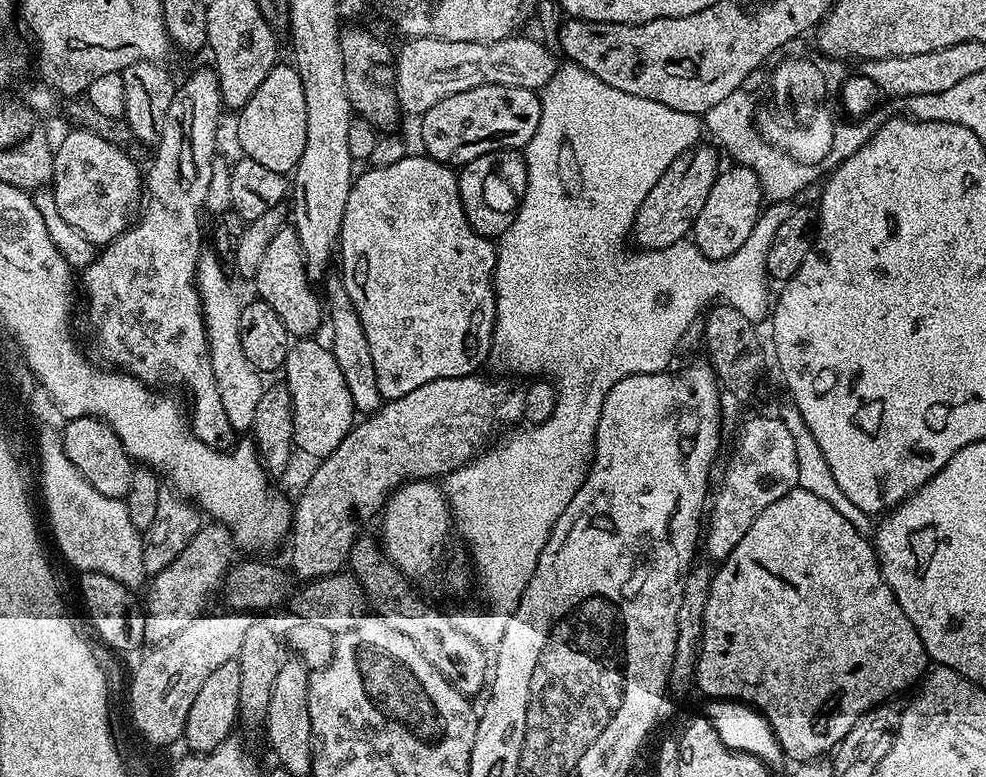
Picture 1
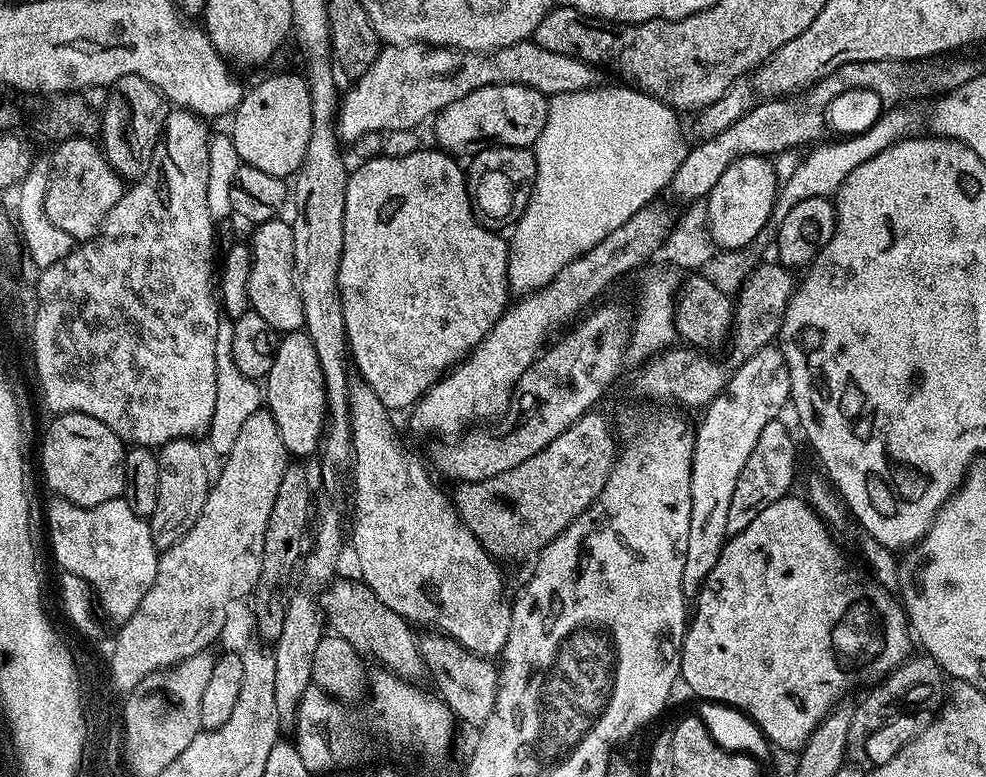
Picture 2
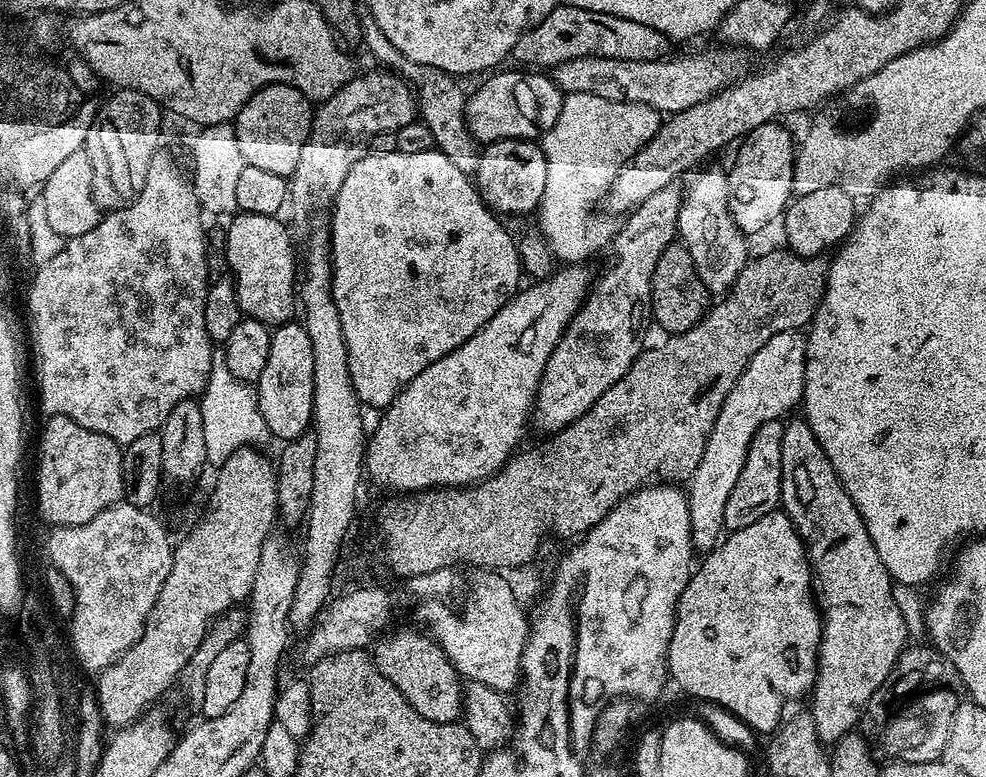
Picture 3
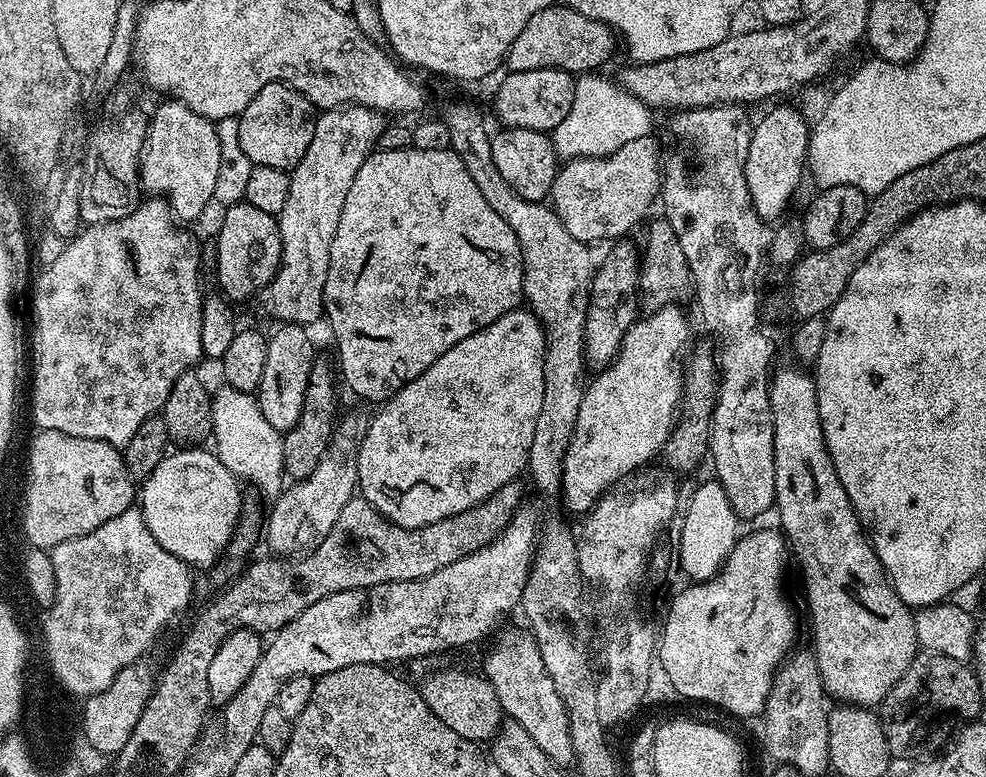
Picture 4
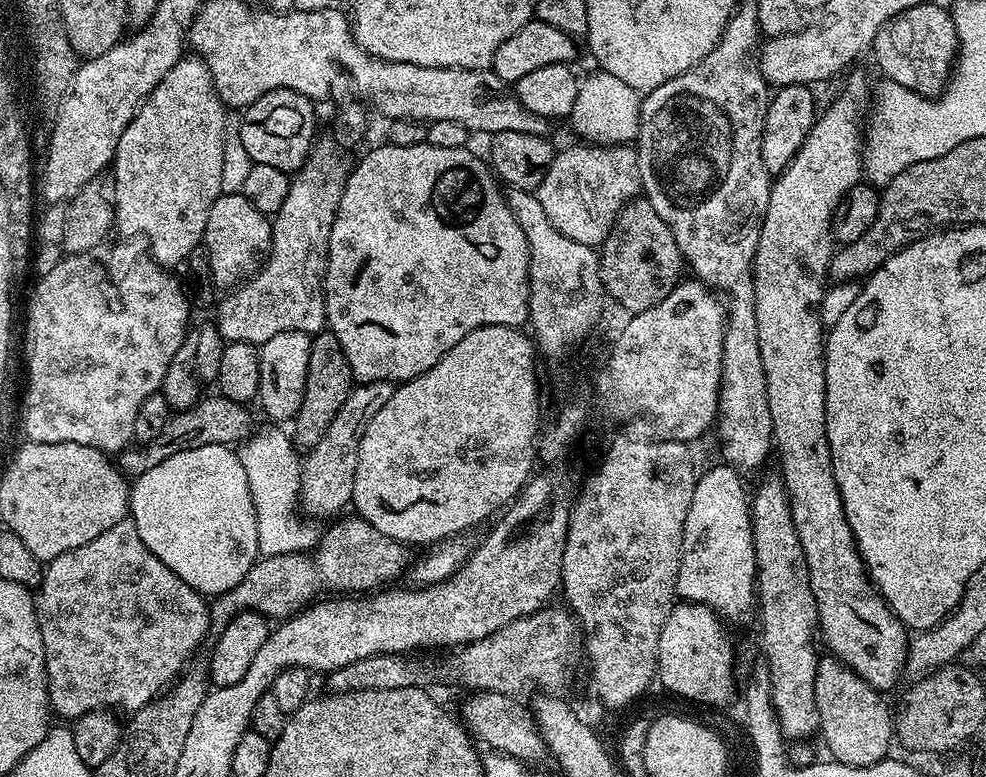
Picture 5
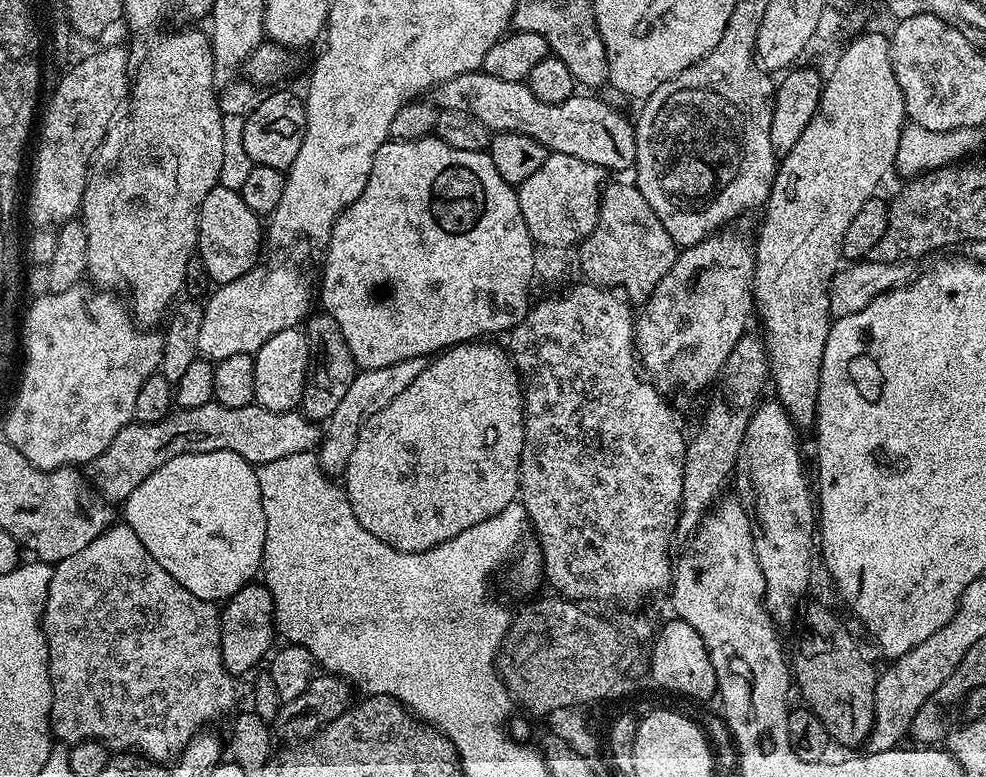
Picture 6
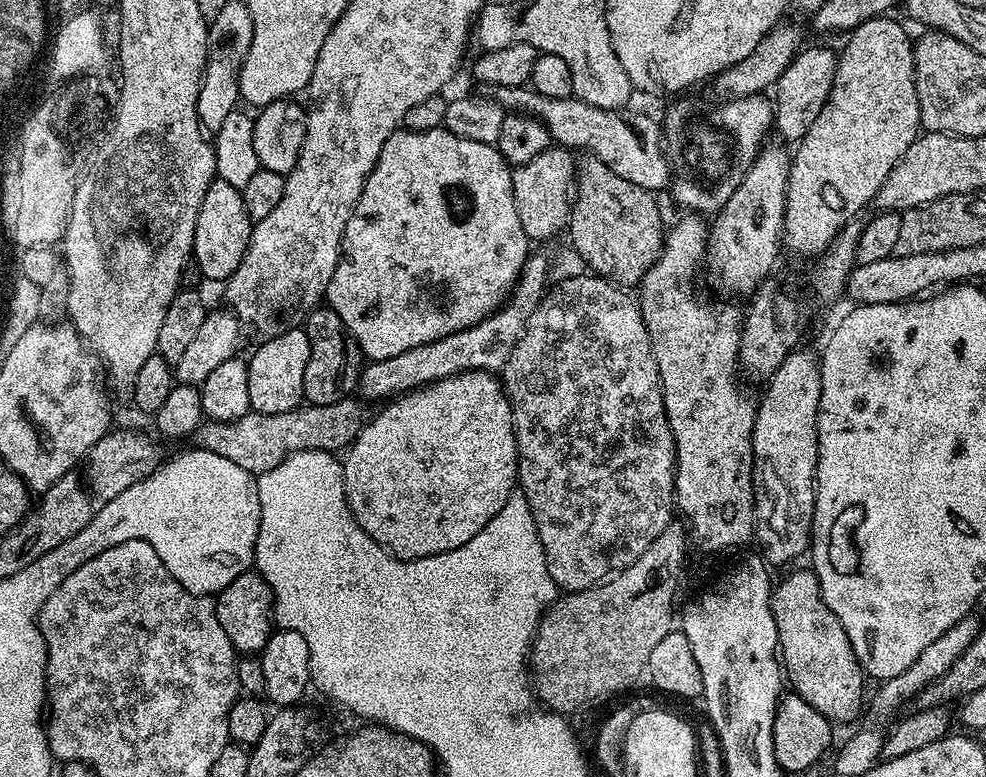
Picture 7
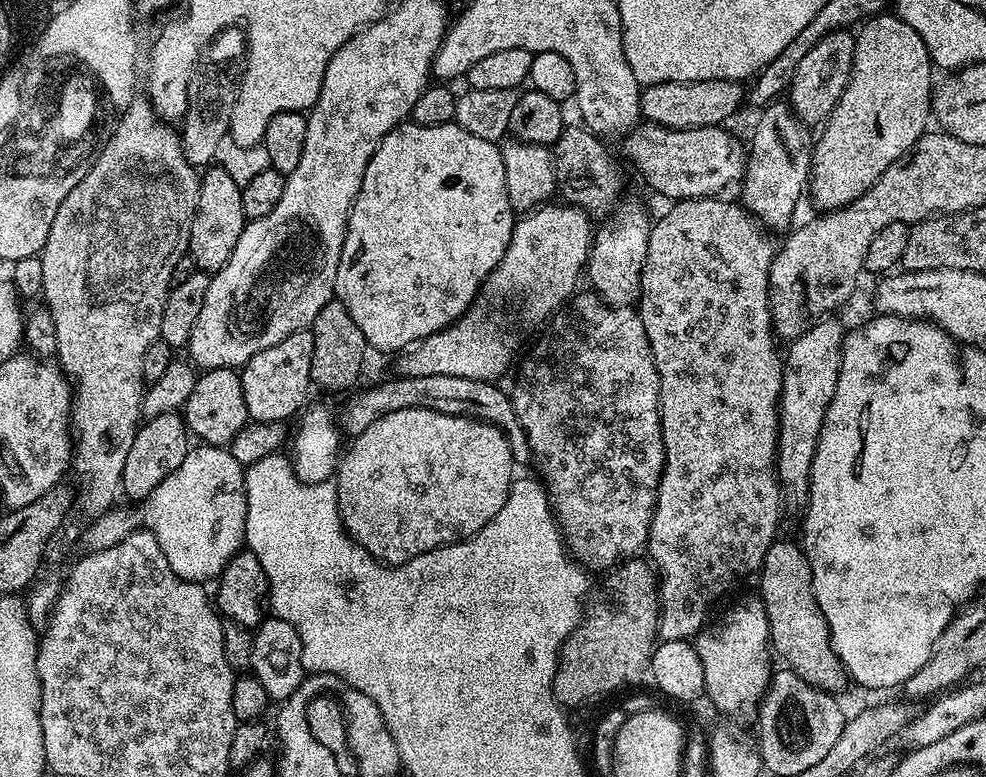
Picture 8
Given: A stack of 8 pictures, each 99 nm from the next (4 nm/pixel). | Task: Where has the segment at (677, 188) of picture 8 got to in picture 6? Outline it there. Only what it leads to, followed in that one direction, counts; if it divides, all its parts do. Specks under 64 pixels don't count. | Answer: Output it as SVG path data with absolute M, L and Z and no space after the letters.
M483 70L470 74L458 74L458 78L450 78L446 82L437 84L431 89L430 96L437 108L441 110L463 110L470 114L470 118L478 118L493 133L517 132L526 134L526 138L534 138L534 142L542 142L542 146L549 153L570 154L570 158L582 158L582 162L590 162L594 166L603 168L609 173L620 172L623 168L631 169L636 163L636 130L631 119L628 120L616 108L611 108L596 94L573 94L566 98L566 102L551 104L542 102L530 91L527 83L506 82L502 78L490 78Z

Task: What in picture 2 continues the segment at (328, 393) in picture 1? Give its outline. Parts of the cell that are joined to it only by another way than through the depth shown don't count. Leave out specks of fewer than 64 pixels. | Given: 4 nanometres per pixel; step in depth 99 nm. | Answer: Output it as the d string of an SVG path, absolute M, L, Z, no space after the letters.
M286 332L279 337L274 366L270 366L262 384L262 396L266 401L266 411L274 418L288 453L296 458L311 457L319 449L324 435L328 403L324 393L322 366L318 366L318 354L314 354L314 342L310 342L307 332Z

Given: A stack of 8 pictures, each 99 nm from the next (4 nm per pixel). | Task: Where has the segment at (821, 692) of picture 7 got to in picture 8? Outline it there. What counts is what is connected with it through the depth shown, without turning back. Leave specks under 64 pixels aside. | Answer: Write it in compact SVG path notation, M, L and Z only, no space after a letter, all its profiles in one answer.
M783 538L773 540L770 550L766 550L764 555L764 564L760 567L758 579L760 579L758 599L763 602L766 610L771 647L775 651L777 648L784 655L784 660L788 663L785 665L791 672L798 674L798 678L810 682L815 688L820 688L823 692L839 693L838 690L843 686L844 680L846 684L846 673L838 654L832 648L828 623L812 593L812 571L803 547L797 541L795 544L794 541L783 540Z

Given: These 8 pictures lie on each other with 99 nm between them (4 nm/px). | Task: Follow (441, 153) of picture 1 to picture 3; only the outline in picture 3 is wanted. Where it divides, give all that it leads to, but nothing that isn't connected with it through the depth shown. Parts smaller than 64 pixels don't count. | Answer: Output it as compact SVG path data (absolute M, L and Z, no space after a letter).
M540 70L499 72L492 74L497 76L489 75L489 80L473 96L471 93L467 97L464 117L472 137L481 145L492 144L496 140L539 141L550 126L558 122L565 93L552 81L551 75Z

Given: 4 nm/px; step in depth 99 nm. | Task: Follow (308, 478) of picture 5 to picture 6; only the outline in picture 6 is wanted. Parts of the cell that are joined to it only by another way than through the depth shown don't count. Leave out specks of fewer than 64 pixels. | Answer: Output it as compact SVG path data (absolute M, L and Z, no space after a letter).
M419 356L394 362L394 366L378 366L357 371L350 388L338 405L338 410L335 410L333 416L326 421L326 427L322 432L318 455L321 466L329 476L339 477L348 469L350 454L354 454L354 446L358 446L358 434L365 419L382 410L382 406L386 406L388 401L398 398L398 394L402 394L402 390L406 390L406 386L410 386L410 382L418 378L418 374L422 374L425 363L425 357Z

